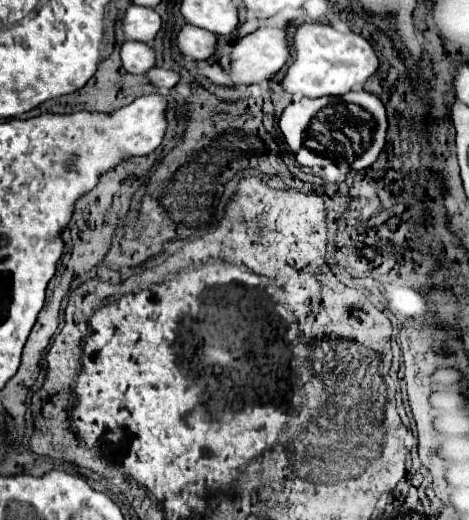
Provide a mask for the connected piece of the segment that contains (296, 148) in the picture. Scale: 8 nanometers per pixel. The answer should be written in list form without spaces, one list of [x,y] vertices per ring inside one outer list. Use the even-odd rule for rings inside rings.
[[[352,89],[338,97],[302,97],[300,101],[292,101],[284,109],[278,127],[300,165],[322,167],[332,161],[336,165],[346,163],[350,169],[360,171],[370,167],[382,153],[386,145],[388,117],[384,103],[374,93]]]

